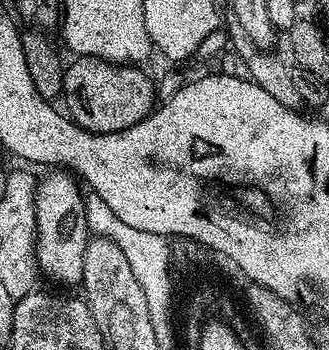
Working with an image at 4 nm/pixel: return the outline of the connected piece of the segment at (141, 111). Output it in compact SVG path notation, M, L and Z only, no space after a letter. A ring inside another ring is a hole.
M78 57L65 66L62 74L61 100L66 100L65 112L86 130L87 133L115 133L124 131L136 123L140 123L155 108L155 82L141 73L141 68L132 65L113 65L110 61L101 61L95 57Z

